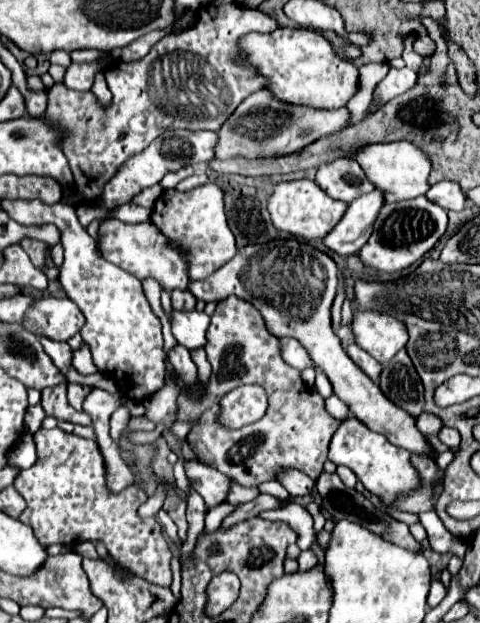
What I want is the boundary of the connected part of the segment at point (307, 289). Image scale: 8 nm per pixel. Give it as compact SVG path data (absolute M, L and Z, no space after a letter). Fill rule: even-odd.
M275 239L265 245L247 245L237 251L237 255L225 263L219 271L209 275L203 281L193 281L189 291L201 301L221 301L225 295L239 295L241 299L251 301L257 311L263 315L267 329L277 337L295 337L309 351L311 359L325 371L329 377L335 395L349 405L349 411L371 431L377 431L387 437L389 443L407 449L417 455L431 455L433 447L427 443L425 435L419 433L415 417L411 417L401 407L393 405L355 363L349 359L345 349L339 343L339 337L331 329L331 305L337 293L339 273L335 261L315 249L305 241Z

